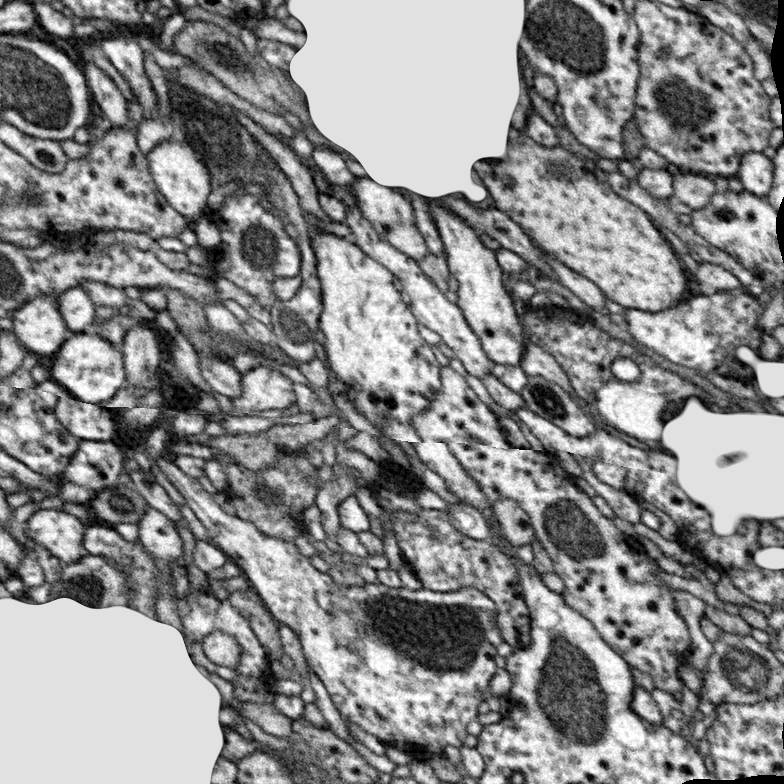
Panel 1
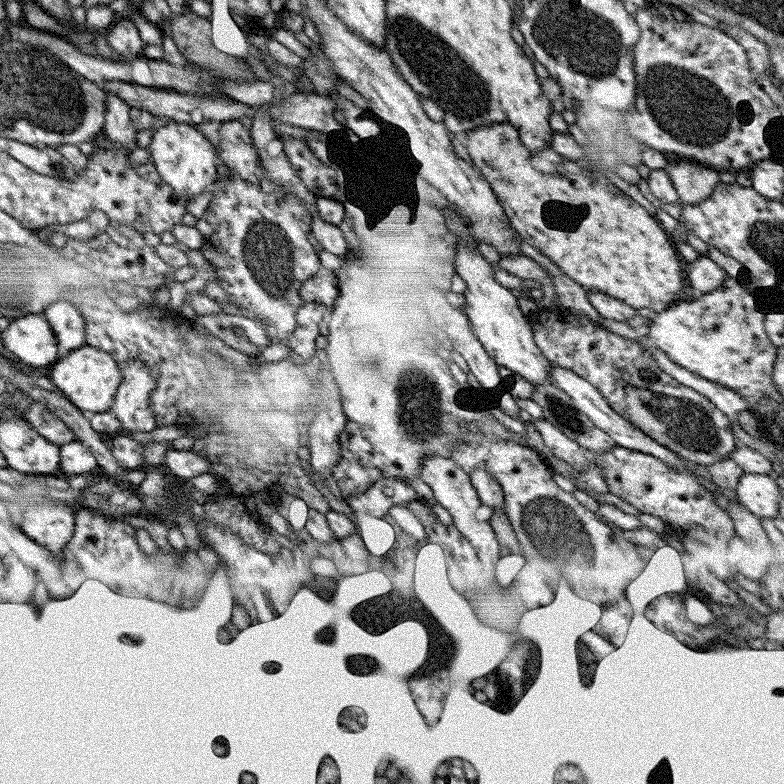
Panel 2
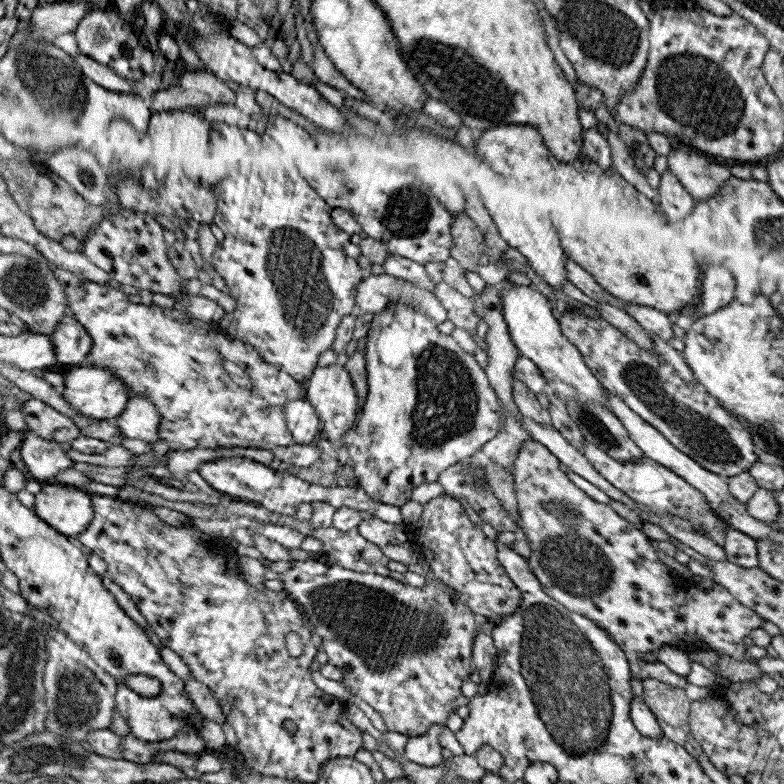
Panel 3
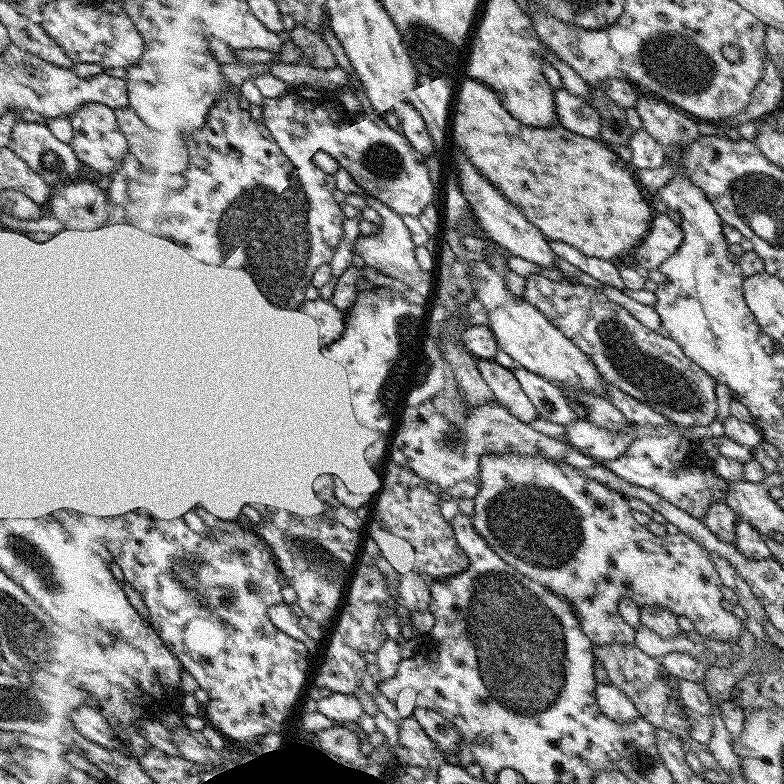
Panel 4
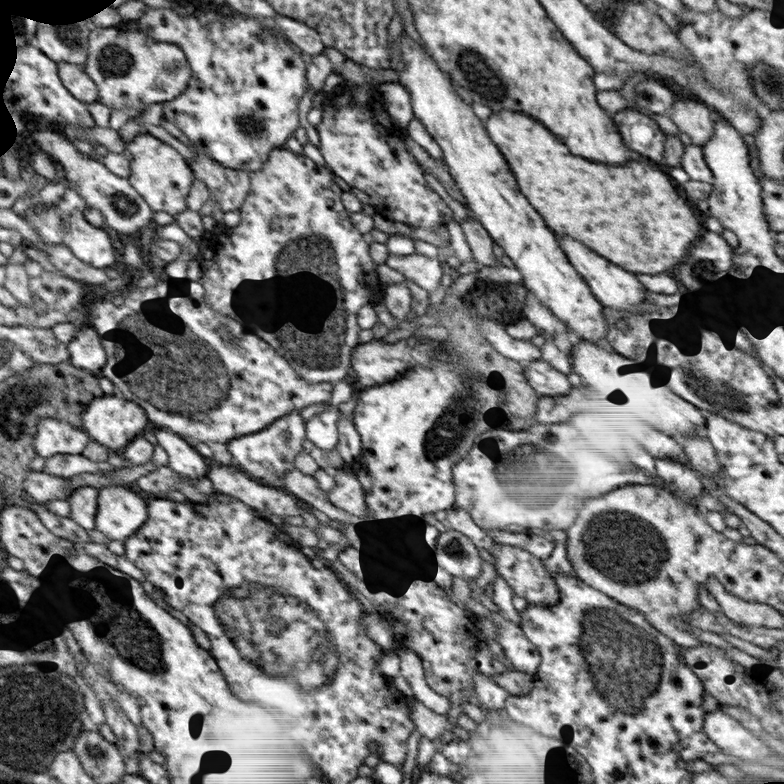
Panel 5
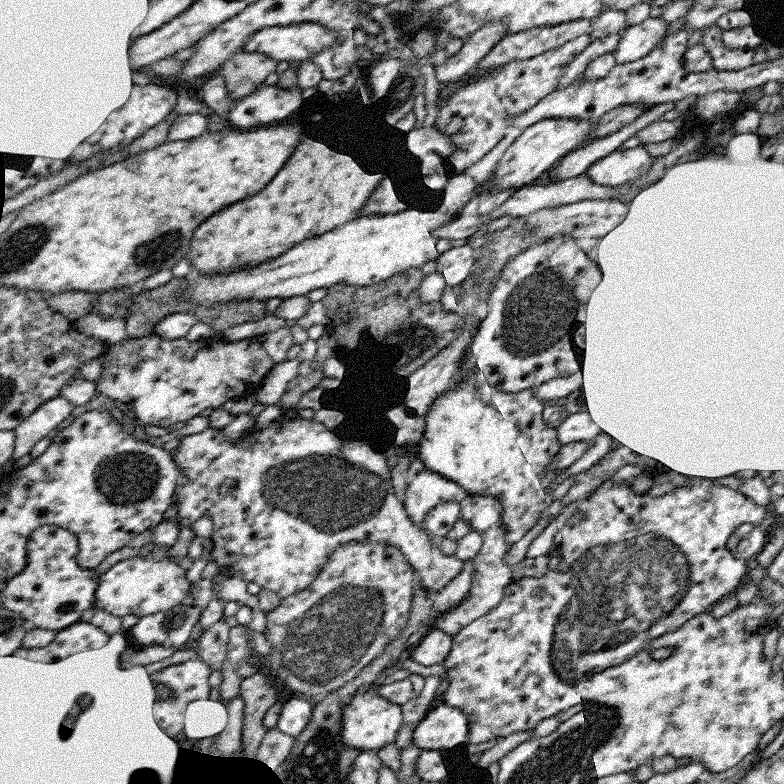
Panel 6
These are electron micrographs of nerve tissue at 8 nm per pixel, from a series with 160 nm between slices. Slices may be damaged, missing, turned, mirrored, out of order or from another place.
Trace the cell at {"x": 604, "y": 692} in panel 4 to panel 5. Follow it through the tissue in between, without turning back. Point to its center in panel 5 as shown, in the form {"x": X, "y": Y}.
{"x": 732, "y": 737}

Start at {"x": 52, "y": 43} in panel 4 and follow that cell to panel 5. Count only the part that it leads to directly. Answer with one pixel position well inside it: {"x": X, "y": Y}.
{"x": 77, "y": 82}

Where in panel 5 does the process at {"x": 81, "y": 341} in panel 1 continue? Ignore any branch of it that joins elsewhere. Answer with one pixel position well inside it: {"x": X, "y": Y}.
{"x": 113, "y": 422}

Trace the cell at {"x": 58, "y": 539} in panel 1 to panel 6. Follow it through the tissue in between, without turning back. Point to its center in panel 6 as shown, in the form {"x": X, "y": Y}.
{"x": 444, "y": 726}

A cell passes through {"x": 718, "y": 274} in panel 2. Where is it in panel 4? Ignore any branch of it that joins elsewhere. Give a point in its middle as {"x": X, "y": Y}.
{"x": 665, "y": 238}

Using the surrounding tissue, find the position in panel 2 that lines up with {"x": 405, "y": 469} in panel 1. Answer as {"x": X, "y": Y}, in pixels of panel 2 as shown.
{"x": 383, "y": 467}

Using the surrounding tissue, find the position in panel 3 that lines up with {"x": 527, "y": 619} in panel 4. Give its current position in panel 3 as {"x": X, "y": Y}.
{"x": 577, "y": 653}

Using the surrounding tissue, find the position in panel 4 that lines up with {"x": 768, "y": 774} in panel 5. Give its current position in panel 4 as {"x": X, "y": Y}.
{"x": 661, "y": 765}

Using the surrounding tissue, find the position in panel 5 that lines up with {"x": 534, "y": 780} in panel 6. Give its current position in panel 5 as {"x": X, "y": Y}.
{"x": 103, "y": 606}

